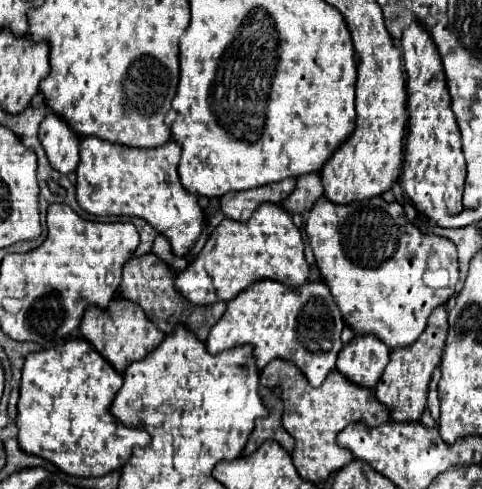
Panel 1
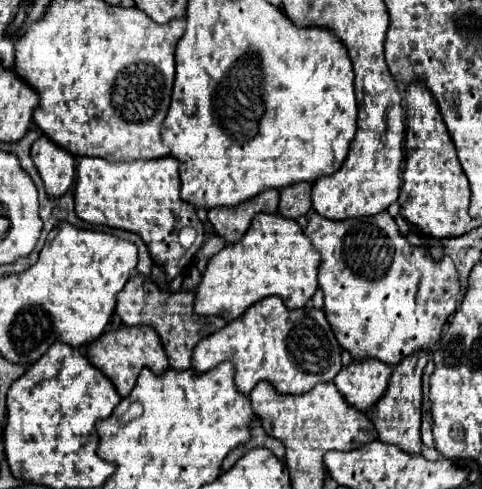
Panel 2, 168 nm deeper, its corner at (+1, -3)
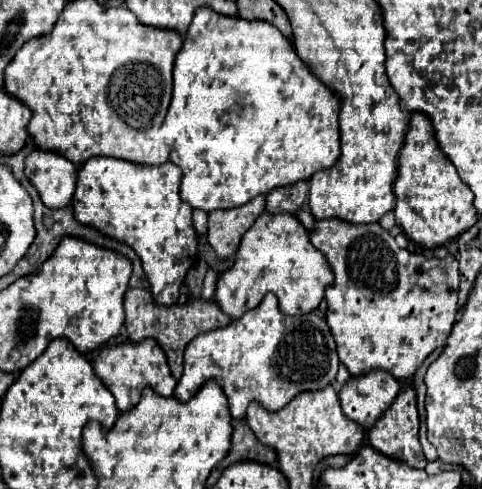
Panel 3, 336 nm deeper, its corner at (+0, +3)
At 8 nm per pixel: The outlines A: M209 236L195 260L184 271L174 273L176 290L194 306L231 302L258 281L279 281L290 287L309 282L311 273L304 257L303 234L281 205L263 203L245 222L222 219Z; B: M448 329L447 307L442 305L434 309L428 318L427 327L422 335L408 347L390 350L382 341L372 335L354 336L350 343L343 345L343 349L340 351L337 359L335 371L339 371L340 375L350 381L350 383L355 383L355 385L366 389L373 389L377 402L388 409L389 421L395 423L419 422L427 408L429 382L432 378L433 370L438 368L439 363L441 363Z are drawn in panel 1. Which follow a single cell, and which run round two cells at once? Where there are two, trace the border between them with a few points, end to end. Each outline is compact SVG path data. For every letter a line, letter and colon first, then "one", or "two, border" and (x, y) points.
A: one
B: two, border (391, 350), (388, 362), (383, 368), (381, 377), (374, 389)

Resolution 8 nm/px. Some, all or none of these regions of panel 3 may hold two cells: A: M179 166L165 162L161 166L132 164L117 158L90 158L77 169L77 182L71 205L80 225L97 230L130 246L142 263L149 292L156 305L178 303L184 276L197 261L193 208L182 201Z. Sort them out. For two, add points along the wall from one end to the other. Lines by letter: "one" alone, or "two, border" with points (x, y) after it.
A: one

